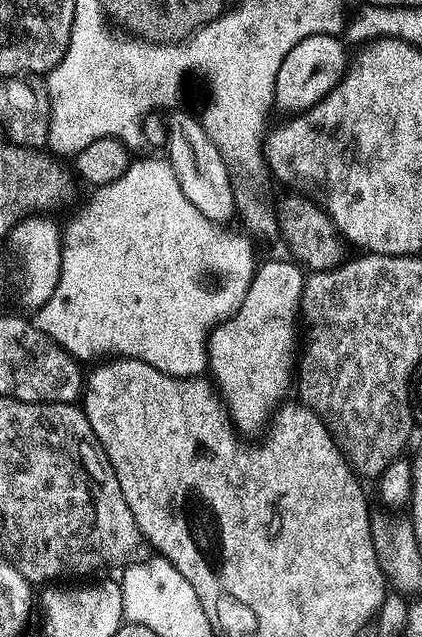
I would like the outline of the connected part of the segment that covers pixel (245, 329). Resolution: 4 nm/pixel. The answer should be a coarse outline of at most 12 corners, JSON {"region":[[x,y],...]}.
{"region":[[258,266],[211,330],[206,368],[240,434],[268,428],[297,373],[305,273]]}

